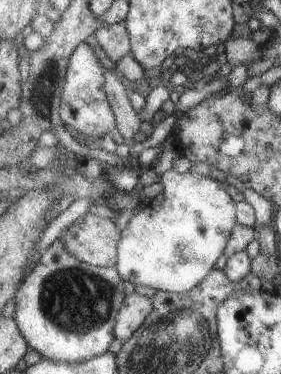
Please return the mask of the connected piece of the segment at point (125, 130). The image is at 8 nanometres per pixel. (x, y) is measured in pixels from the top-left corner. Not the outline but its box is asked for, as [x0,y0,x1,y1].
[105,68,141,148]

